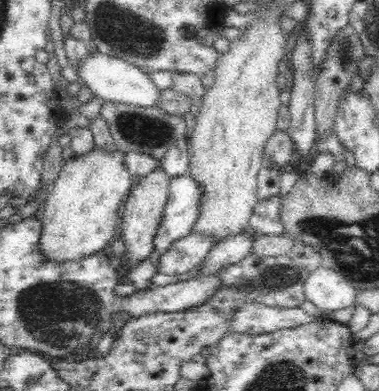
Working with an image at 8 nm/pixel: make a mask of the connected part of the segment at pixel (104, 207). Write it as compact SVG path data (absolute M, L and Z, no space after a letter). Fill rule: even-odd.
M95 148L86 155L74 156L64 162L57 180L53 182L49 191L46 206L41 208L38 214L41 221L41 236L37 240L37 251L45 257L45 261L68 263L83 260L99 251L109 251L111 242L118 236L122 205L135 181L124 165L123 156L125 152L121 149L103 151Z

